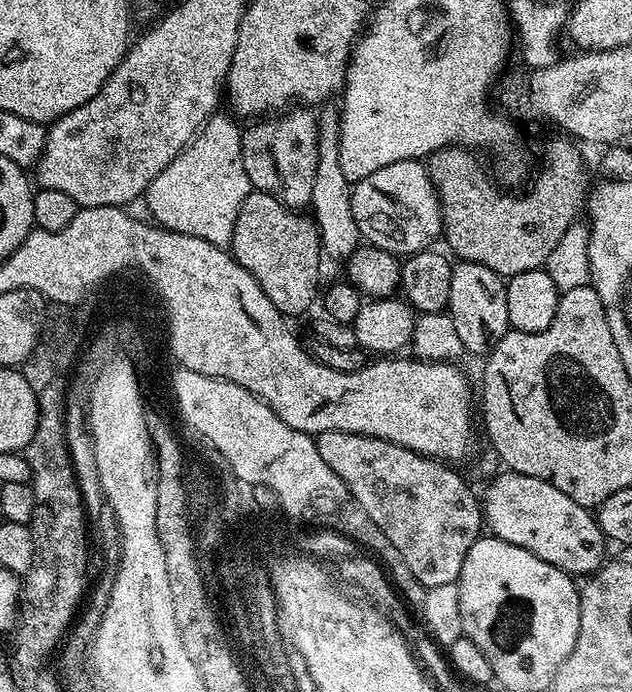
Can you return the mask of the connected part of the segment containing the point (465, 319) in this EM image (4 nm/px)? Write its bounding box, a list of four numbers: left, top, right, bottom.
[446,260,510,358]

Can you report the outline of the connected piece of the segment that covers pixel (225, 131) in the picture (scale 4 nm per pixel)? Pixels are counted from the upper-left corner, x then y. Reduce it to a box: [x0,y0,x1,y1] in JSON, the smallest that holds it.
[146,114,250,246]

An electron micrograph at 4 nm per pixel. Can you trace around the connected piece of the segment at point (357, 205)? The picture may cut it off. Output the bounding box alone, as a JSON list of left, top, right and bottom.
[352,160,444,258]

